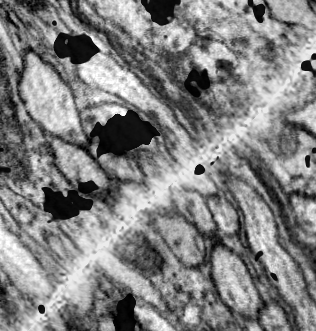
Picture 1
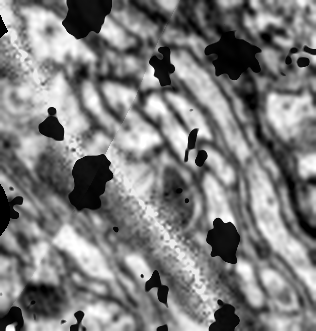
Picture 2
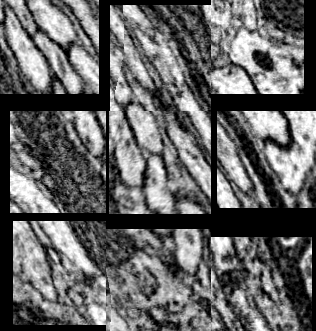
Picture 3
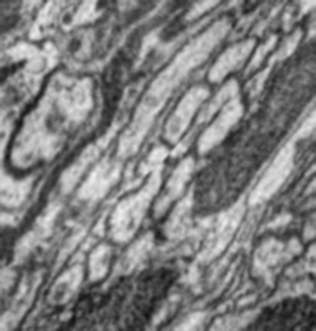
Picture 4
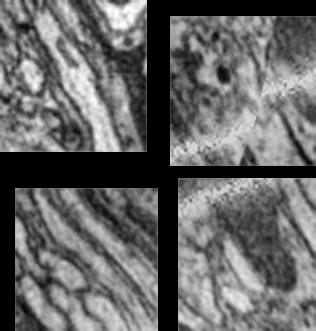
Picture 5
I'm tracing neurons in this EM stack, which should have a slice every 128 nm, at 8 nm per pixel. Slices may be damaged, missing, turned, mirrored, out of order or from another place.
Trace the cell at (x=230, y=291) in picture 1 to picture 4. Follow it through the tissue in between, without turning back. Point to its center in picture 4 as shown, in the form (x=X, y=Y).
(x=124, y=221)

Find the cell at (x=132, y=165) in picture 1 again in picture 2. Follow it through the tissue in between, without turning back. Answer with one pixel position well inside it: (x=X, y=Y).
(x=95, y=105)

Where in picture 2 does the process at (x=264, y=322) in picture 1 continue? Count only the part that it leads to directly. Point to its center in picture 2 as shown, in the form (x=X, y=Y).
(x=284, y=296)

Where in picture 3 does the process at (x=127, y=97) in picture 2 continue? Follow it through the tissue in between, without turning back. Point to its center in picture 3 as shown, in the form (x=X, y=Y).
(x=54, y=23)

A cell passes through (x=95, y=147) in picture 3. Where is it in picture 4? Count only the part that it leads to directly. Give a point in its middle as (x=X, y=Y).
(x=181, y=174)

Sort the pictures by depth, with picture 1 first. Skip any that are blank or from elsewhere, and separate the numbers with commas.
1, 2, 4, 5, 3

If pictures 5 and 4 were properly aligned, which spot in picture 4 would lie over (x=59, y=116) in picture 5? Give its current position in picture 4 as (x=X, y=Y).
(x=54, y=310)

